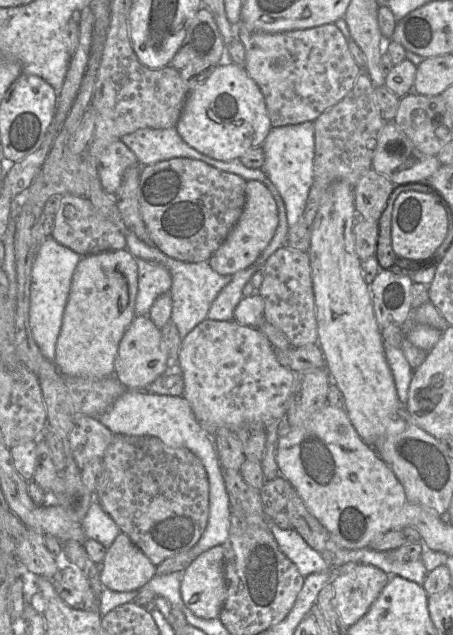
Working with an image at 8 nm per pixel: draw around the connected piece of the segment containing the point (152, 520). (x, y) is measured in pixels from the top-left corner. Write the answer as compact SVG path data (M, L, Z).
M113 436L103 456L103 472L95 497L120 532L126 534L155 566L190 550L199 541L209 517L209 483L200 459L191 451L169 447L154 436Z

